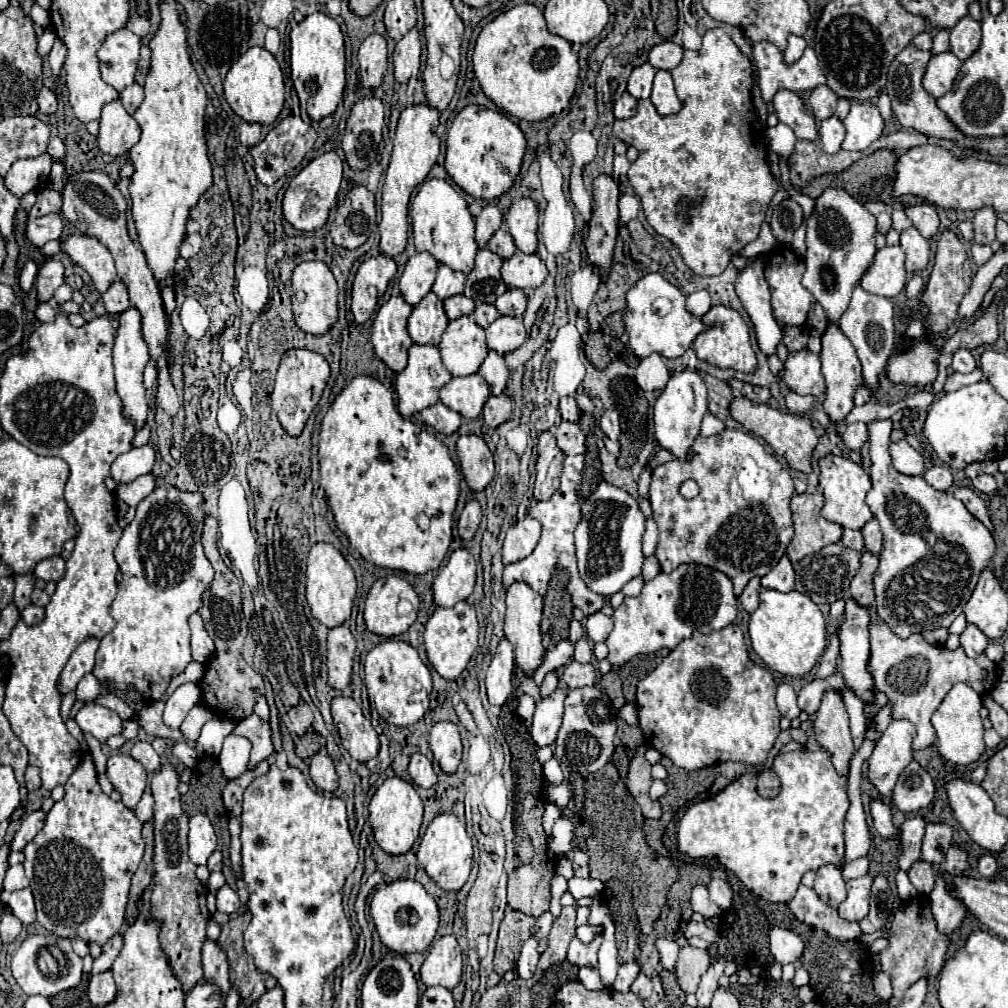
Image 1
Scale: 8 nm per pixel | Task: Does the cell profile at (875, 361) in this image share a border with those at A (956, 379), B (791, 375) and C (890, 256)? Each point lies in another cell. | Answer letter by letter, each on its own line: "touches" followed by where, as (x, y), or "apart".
A: apart
B: apart
C: touches (872, 292)

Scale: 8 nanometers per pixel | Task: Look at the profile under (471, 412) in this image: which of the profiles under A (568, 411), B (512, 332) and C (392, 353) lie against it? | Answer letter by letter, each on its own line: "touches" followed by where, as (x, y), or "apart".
A: apart
B: apart
C: apart

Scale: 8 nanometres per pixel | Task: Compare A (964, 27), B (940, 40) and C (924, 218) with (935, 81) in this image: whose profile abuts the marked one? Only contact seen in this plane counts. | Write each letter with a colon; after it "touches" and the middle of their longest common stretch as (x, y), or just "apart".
A: touches (956, 56)
B: touches (941, 52)
C: apart

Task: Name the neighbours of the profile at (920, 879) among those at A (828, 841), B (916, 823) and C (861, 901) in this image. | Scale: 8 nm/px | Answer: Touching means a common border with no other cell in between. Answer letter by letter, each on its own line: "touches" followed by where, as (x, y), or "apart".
A: apart
B: touches (913, 863)
C: apart

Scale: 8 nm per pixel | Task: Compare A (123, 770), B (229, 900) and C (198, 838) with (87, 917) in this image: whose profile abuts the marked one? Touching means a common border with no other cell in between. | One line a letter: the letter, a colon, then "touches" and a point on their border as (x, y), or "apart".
A: touches (126, 806)
B: apart
C: apart

